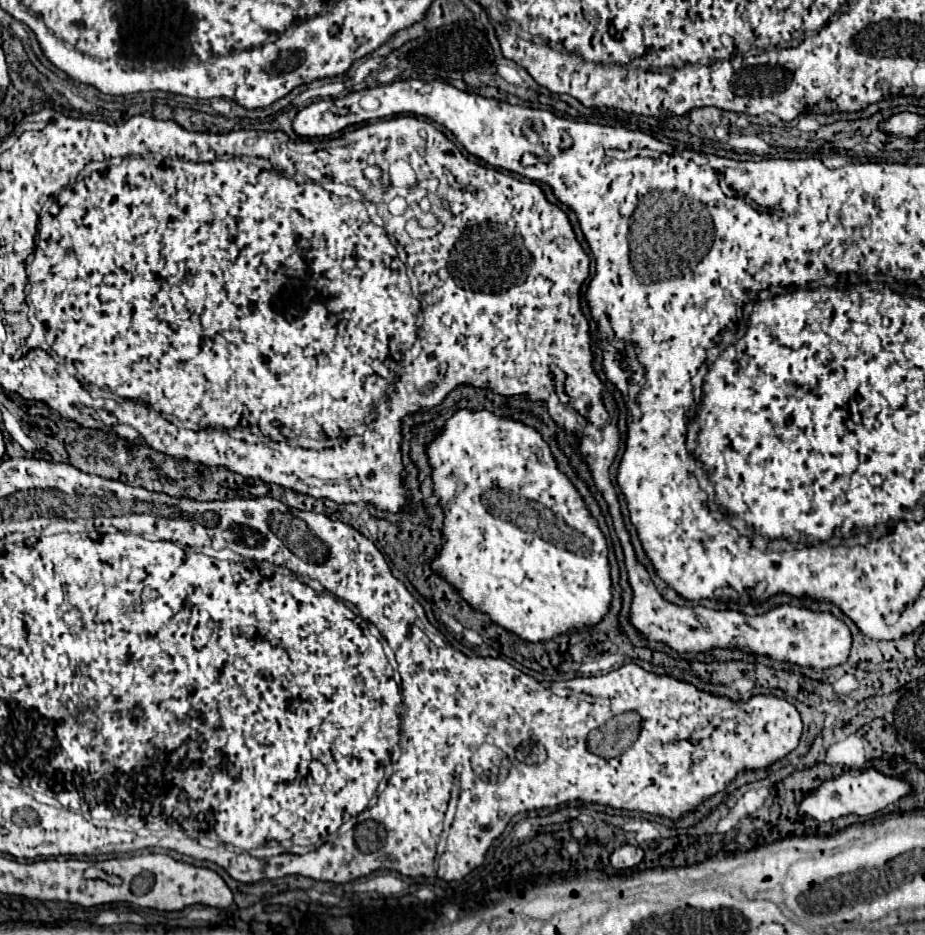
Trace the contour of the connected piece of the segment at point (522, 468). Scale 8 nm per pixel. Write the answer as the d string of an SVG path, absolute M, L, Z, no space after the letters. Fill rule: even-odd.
M458 411L454 417L450 417L444 423L442 433L432 441L428 455L430 455L430 465L434 467L434 489L438 491L440 501L446 511L446 521L442 529L444 547L440 551L440 557L432 563L432 569L438 571L446 581L450 581L474 609L482 609L494 623L498 623L500 627L508 631L514 631L524 641L548 641L570 629L582 629L588 625L596 625L604 617L604 613L610 607L610 599L612 599L610 567L606 559L606 539L598 523L590 517L580 493L574 489L574 485L566 479L566 475L554 463L554 457L550 455L550 449L542 441L538 431L522 425L520 421L502 419L488 411L478 411L478 413Z

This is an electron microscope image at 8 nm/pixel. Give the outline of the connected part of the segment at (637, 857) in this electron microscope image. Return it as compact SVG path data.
M620 845L610 855L610 865L614 869L630 869L642 861L644 853L636 845Z

